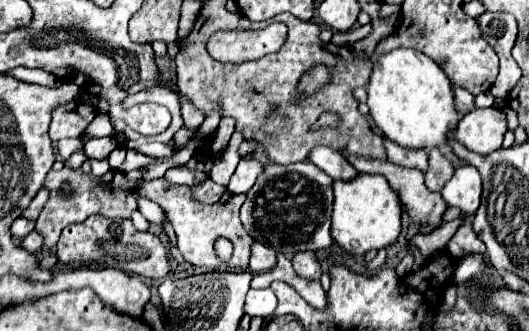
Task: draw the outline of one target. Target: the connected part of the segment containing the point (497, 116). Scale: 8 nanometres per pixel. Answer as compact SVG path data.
M473 109L461 117L455 139L465 145L469 151L489 155L497 151L503 143L503 135L507 133L507 119L501 109Z

